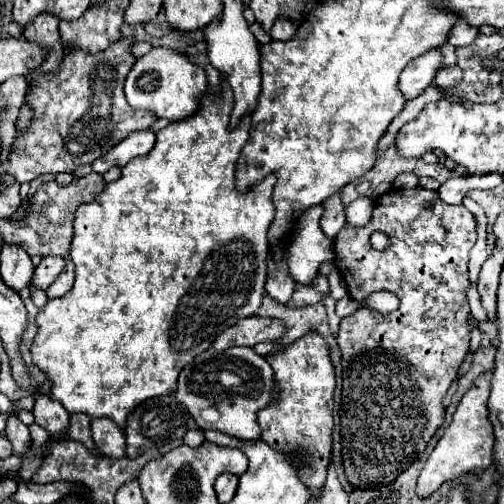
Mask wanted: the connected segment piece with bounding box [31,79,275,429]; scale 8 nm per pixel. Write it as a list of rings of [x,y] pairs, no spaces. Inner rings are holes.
[[[223,79],[223,93],[213,95],[209,93],[207,97],[201,99],[201,109],[179,121],[179,123],[169,123],[165,129],[157,131],[157,141],[151,153],[143,157],[135,157],[129,161],[129,165],[123,167],[123,175],[109,183],[91,203],[83,203],[77,213],[75,213],[75,237],[71,243],[71,259],[75,263],[75,281],[73,289],[65,293],[59,299],[47,301],[47,305],[39,311],[37,317],[37,335],[31,345],[31,357],[33,363],[47,375],[51,381],[51,391],[49,397],[53,401],[59,401],[71,415],[73,413],[85,413],[91,419],[97,417],[107,417],[123,429],[127,415],[135,405],[143,403],[145,399],[157,397],[157,395],[167,395],[175,389],[177,377],[181,369],[191,363],[199,353],[207,351],[215,337],[223,333],[223,329],[235,325],[243,317],[251,317],[257,313],[263,293],[265,293],[265,277],[267,277],[267,229],[273,221],[273,203],[271,203],[271,193],[275,185],[275,175],[269,175],[265,181],[261,181],[253,191],[249,193],[237,193],[235,191],[235,165],[241,155],[243,145],[247,143],[249,131],[241,131],[239,127],[231,131],[227,127],[229,115],[233,109],[233,95],[231,89],[227,87]],[[209,261],[209,275],[201,275],[205,263]]]

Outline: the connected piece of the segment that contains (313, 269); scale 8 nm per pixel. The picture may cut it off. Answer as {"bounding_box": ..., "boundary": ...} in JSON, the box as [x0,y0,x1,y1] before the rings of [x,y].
{"bounding_box":[287,205,335,285],"boundary":[[[321,205],[307,209],[293,231],[287,263],[291,277],[301,285],[311,285],[321,264],[335,258],[333,240],[319,230],[321,213]]]}

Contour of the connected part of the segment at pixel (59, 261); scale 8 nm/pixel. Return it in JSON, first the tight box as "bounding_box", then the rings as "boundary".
{"bounding_box":[31,257,65,289],"boundary":[[[43,257],[41,263],[35,267],[33,271],[33,279],[31,285],[37,289],[47,289],[47,285],[53,283],[53,279],[61,273],[61,269],[65,267],[65,259],[63,257]]]}

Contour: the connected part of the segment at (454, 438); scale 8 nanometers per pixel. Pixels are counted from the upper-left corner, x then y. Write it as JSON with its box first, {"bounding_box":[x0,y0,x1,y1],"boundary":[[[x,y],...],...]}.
{"bounding_box":[417,371,493,499],"boundary":[[[491,371],[483,373],[475,379],[475,387],[471,387],[461,403],[457,405],[457,411],[453,415],[451,425],[445,429],[443,437],[437,441],[433,453],[429,455],[419,479],[417,479],[417,493],[419,497],[427,499],[431,497],[443,483],[455,481],[463,475],[485,471],[493,463],[493,427],[487,417],[487,399],[489,399],[489,379]]]}

